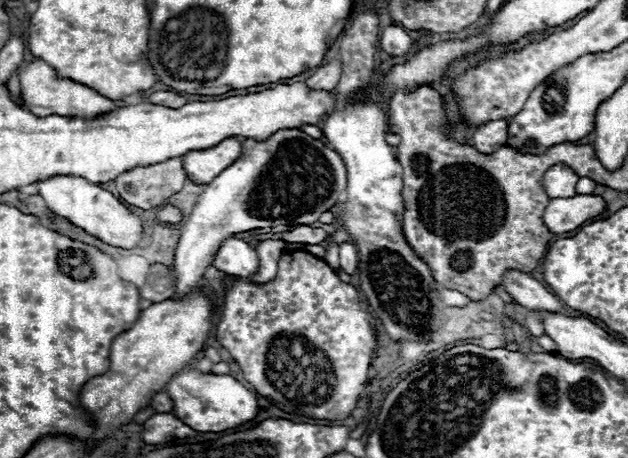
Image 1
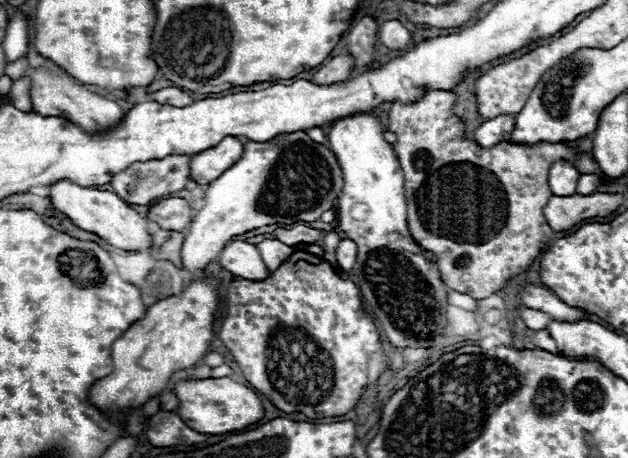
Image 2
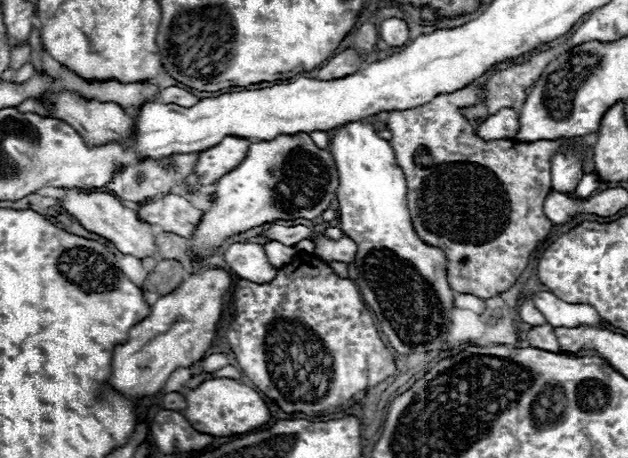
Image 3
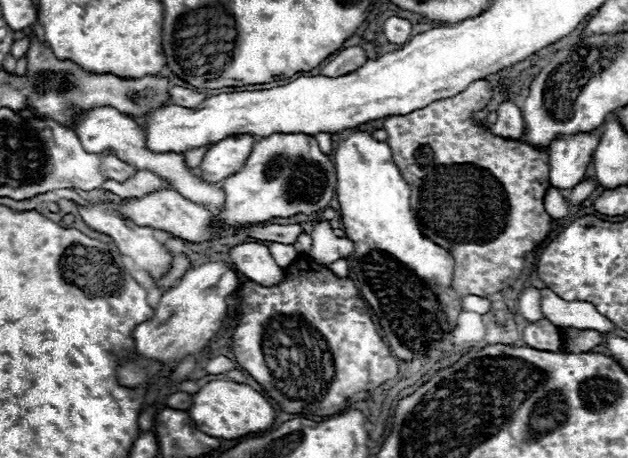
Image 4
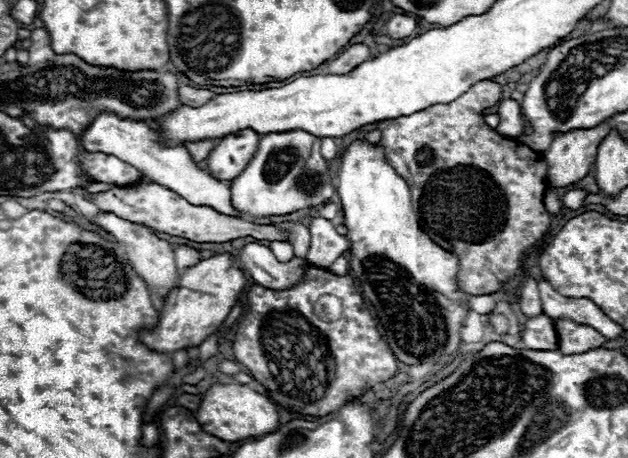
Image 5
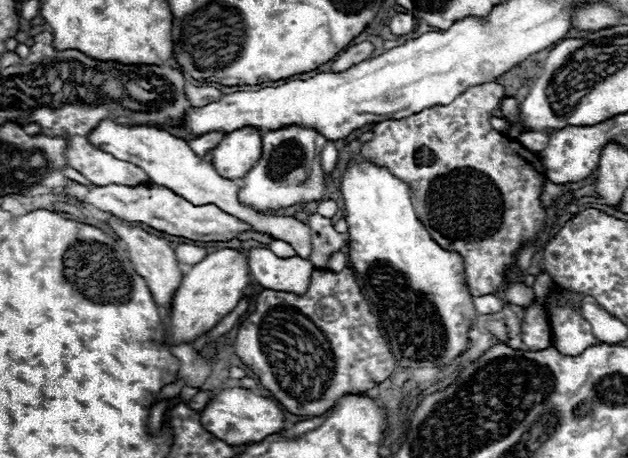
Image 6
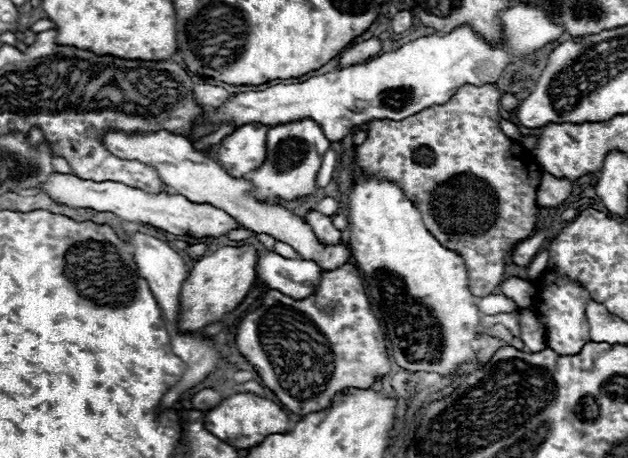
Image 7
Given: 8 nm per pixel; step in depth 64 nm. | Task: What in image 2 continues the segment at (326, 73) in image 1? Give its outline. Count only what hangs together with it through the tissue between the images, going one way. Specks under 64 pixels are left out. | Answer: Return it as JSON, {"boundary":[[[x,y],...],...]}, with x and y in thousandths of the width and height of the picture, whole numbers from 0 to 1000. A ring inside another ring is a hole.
{"boundary":[[[557,118],[532,122],[525,135],[513,140],[506,157],[500,162],[500,183],[535,183],[541,175],[551,175],[564,148],[564,127]]]}

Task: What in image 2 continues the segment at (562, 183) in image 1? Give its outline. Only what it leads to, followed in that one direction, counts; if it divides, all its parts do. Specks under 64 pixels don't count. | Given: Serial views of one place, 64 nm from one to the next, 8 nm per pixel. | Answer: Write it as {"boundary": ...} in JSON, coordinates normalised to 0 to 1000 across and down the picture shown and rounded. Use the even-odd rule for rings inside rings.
{"boundary":[[[885,349],[876,367],[873,402],[876,402],[879,424],[885,424],[885,428],[914,428],[920,389],[924,389],[924,376],[911,354]]]}

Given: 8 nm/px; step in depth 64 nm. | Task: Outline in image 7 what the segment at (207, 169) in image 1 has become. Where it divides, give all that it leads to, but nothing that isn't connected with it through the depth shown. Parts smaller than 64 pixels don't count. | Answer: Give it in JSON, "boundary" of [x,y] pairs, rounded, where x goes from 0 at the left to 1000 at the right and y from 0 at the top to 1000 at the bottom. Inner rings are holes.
{"boundary":[[[389,271],[360,297],[344,323],[344,349],[369,376],[369,384],[389,384],[398,371],[408,371],[424,349],[424,293],[427,275],[420,271]]]}

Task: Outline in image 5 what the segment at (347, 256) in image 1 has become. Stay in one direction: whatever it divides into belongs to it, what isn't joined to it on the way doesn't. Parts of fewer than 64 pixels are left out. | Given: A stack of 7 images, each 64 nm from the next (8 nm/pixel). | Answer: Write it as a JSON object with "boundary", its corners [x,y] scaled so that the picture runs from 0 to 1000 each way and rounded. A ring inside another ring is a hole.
{"boundary":[[[510,472],[497,476],[494,511],[497,528],[487,568],[500,581],[522,585],[535,568],[535,559],[545,559],[548,550],[557,546],[557,524],[551,515],[541,515],[529,485],[519,476]]]}

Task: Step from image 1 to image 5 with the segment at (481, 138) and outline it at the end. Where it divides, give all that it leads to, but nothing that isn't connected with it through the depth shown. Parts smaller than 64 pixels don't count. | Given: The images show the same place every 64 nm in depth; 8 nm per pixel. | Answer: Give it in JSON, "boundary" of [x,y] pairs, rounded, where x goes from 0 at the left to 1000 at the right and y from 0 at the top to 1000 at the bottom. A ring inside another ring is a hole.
{"boundary":[[[815,214],[799,218],[793,236],[793,253],[796,253],[796,275],[790,279],[793,293],[809,301],[825,301],[834,288],[834,258],[831,258],[828,227],[822,218]]]}

